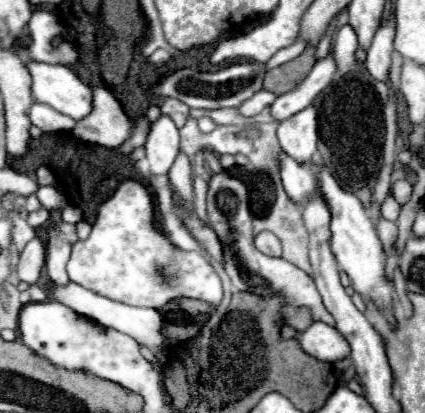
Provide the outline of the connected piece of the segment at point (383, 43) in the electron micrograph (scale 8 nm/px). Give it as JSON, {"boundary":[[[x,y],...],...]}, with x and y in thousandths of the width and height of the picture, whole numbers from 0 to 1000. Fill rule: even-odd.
{"boundary":[[[915,39],[911,63],[896,63],[887,73],[873,116],[864,121],[864,145],[859,145],[864,174],[892,199],[906,199],[920,174],[925,92],[929,92],[929,48]]]}

